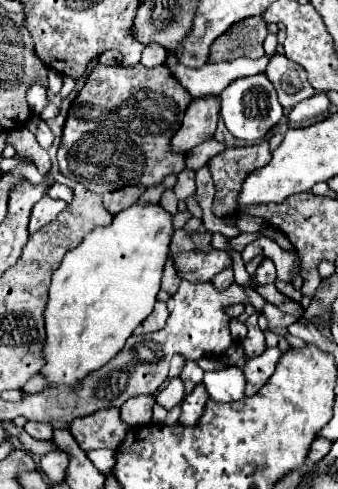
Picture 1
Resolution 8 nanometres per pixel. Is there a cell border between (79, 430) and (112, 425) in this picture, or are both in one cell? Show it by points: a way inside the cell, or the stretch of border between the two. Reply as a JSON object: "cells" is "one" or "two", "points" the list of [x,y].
{"cells":"one","points":[[102,432]]}

